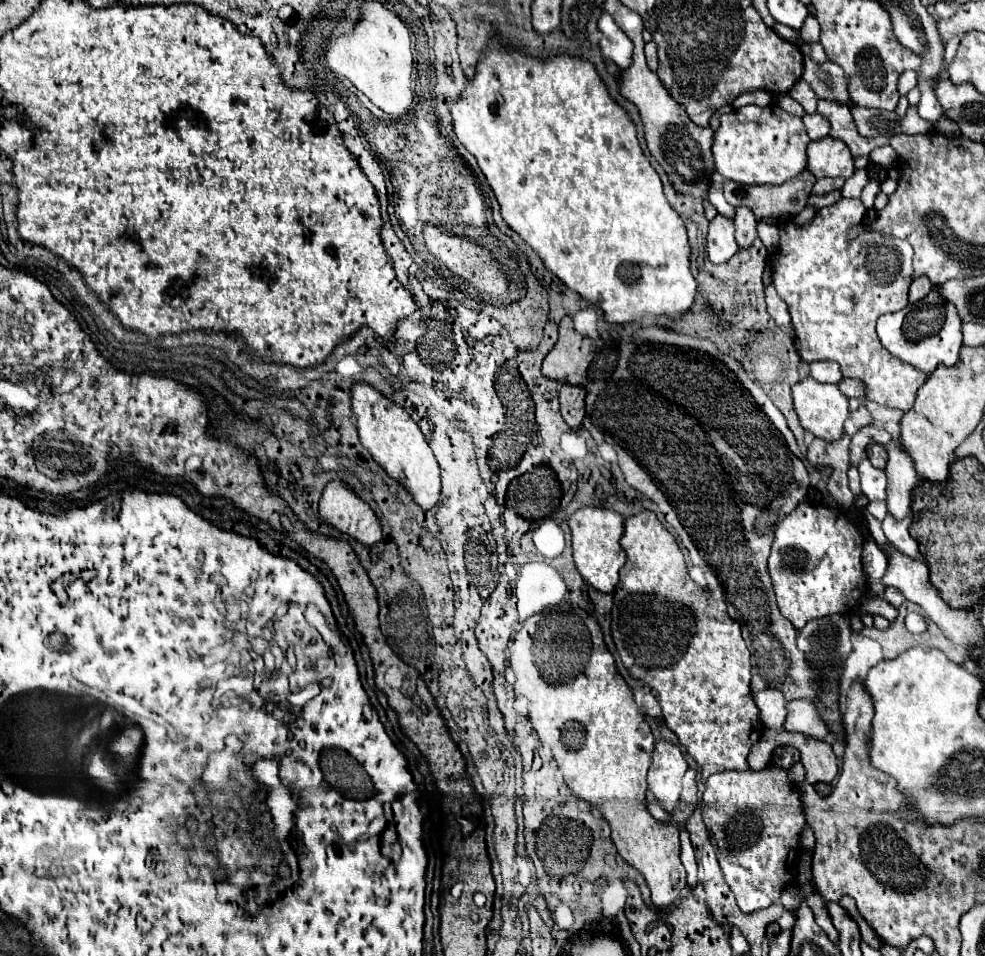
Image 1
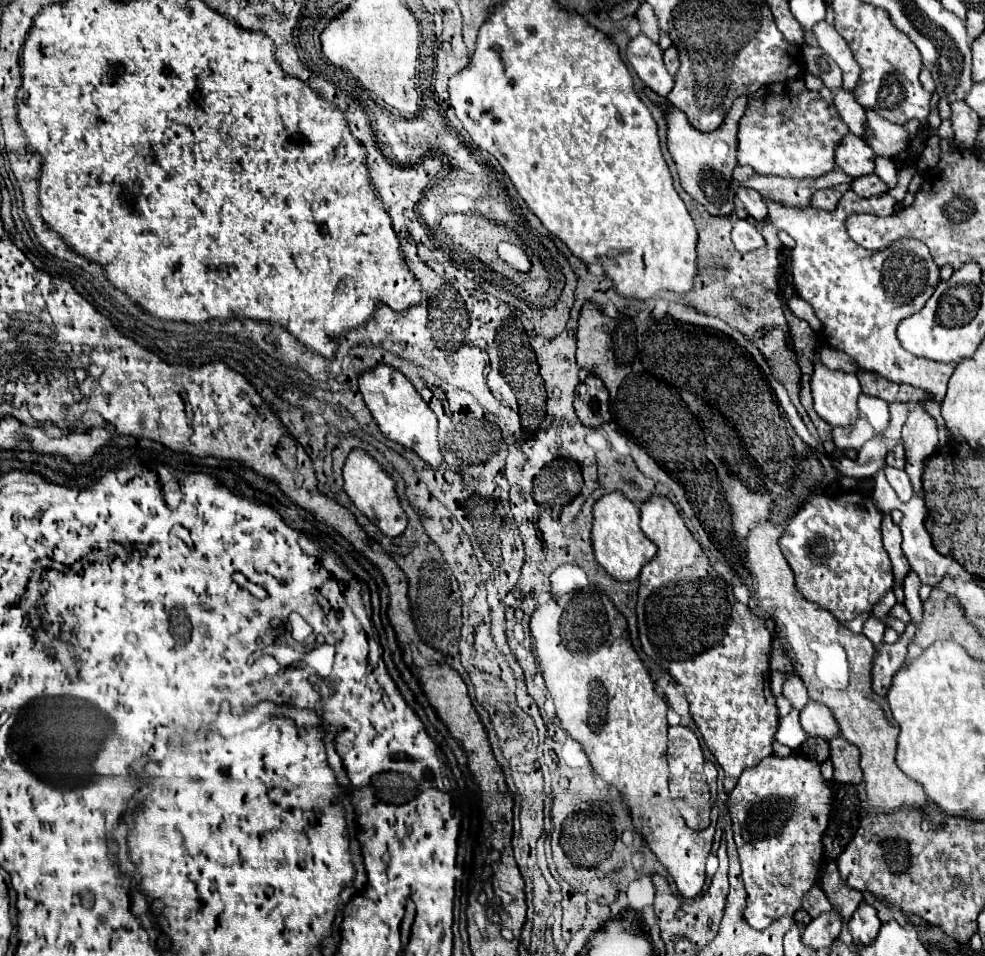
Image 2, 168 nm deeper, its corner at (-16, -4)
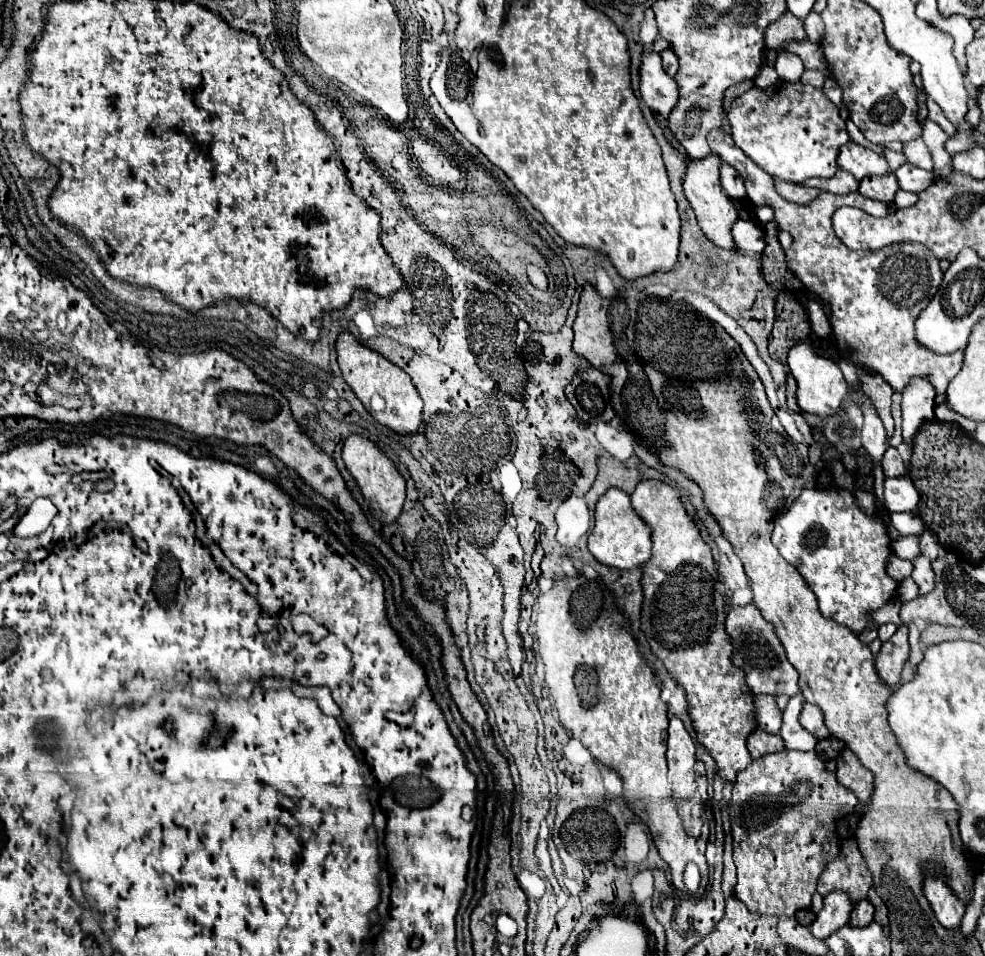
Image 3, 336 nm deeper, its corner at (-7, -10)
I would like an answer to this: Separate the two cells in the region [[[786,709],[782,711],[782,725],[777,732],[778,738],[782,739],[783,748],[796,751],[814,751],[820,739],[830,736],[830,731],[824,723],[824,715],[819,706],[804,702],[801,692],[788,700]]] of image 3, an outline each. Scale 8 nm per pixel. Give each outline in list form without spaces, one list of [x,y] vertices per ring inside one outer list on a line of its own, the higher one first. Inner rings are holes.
[[[801,692],[790,697],[788,702],[786,709],[782,711],[782,725],[777,732],[778,738],[782,739],[783,748],[803,752],[814,751],[818,737],[805,731],[798,720],[804,704]]]
[[[804,702],[798,720],[801,727],[813,736],[818,737],[818,740],[830,736],[830,731],[824,723],[824,715],[819,706]]]

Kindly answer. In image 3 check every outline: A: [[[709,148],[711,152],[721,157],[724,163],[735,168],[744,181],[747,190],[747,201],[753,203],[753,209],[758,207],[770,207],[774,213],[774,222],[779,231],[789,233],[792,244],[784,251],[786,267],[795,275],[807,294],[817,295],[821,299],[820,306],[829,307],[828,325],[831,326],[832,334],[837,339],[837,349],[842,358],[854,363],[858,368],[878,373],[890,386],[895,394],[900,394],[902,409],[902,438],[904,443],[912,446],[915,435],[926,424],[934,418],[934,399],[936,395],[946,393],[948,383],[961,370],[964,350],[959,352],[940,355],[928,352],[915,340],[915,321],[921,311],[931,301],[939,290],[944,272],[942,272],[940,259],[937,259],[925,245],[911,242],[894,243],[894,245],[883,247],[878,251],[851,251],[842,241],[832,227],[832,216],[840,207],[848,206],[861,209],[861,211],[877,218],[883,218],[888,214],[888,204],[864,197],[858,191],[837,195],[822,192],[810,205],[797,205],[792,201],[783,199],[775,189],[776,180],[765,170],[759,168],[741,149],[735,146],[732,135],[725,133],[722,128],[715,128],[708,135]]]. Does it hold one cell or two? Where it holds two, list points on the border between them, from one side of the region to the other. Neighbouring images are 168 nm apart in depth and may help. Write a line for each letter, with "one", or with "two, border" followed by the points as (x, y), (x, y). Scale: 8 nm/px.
A: two, border (899, 393), (915, 379), (919, 378), (925, 379), (936, 394)

